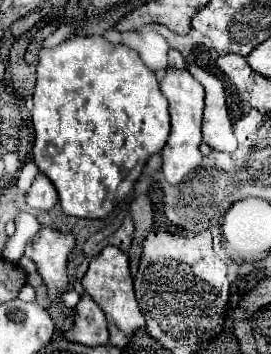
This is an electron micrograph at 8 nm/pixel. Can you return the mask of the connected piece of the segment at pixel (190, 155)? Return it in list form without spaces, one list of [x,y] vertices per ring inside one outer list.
[[[168,69],[164,81],[160,83],[162,95],[170,103],[170,117],[172,117],[172,131],[168,137],[166,147],[162,149],[162,175],[170,185],[178,185],[188,173],[192,173],[196,167],[200,167],[204,155],[200,151],[202,141],[202,109],[204,109],[204,91],[198,81],[192,79],[192,75],[184,71]]]

